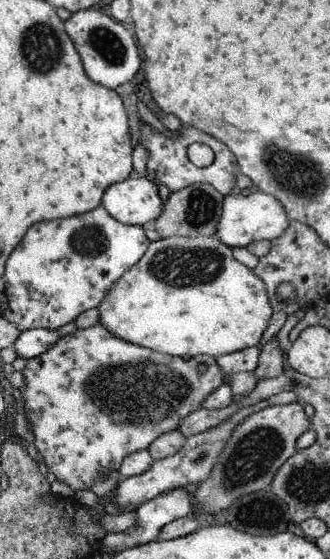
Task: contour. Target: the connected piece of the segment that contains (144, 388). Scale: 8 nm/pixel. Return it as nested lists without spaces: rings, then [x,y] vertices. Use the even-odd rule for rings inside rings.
[[[97,323],[94,326],[75,330],[66,336],[61,336],[51,347],[47,348],[41,355],[25,360],[25,365],[20,371],[24,379],[24,385],[20,391],[19,397],[23,401],[23,417],[27,423],[27,427],[31,430],[32,444],[36,451],[43,458],[45,467],[53,473],[57,481],[65,483],[71,491],[81,491],[81,489],[89,490],[97,480],[102,481],[107,478],[110,473],[119,471],[120,463],[125,456],[133,452],[147,450],[148,445],[161,434],[177,430],[180,420],[186,415],[202,407],[203,400],[223,383],[223,373],[217,367],[217,362],[214,357],[207,357],[197,354],[195,357],[182,358],[179,356],[170,356],[161,352],[130,344],[122,339],[111,336],[101,324]],[[203,365],[205,369],[198,371],[197,367]]]

